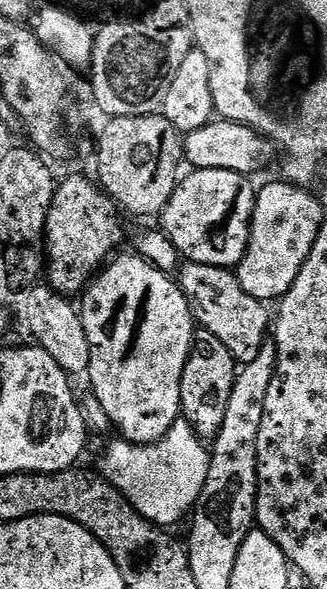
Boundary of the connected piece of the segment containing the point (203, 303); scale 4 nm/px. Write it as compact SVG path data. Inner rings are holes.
M187 262L178 271L177 281L187 297L196 323L204 331L219 338L237 363L246 364L257 360L261 348L268 345L273 318L270 313L267 315L268 307L264 303L245 292L239 283L238 273L225 266Z

